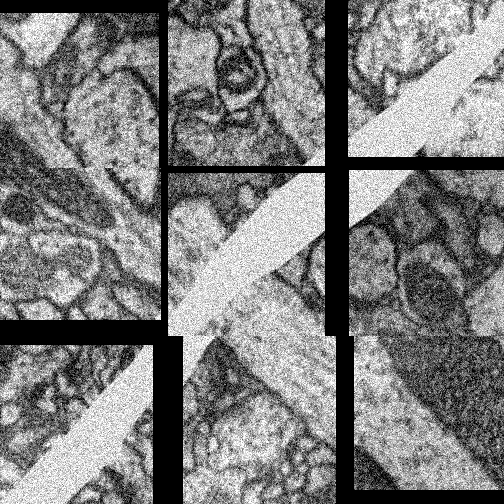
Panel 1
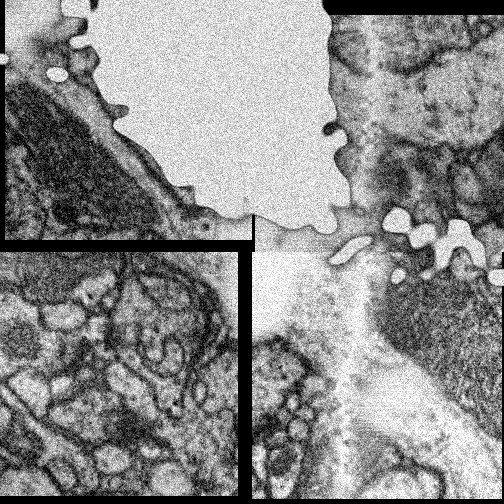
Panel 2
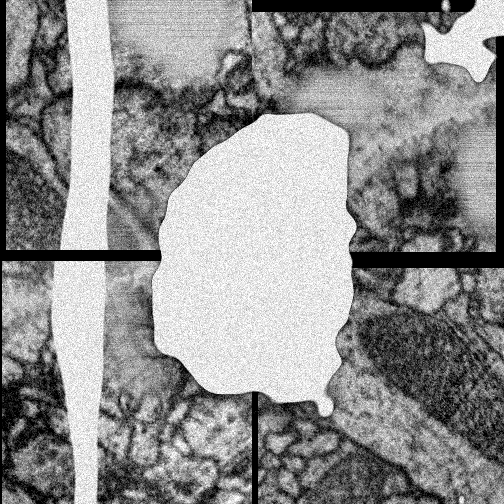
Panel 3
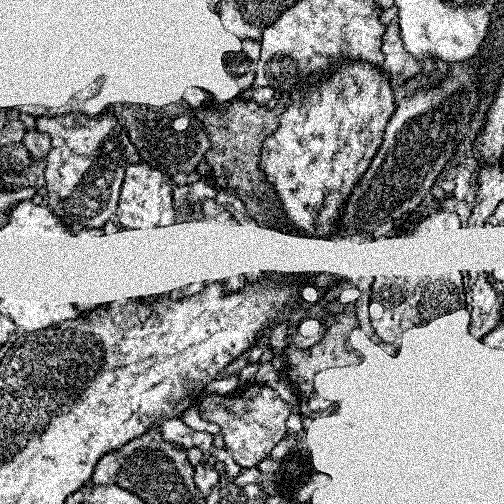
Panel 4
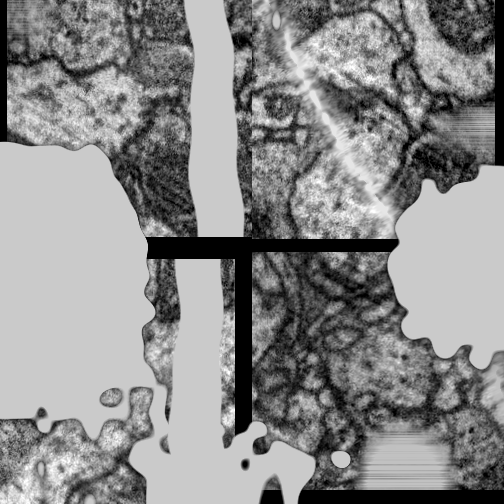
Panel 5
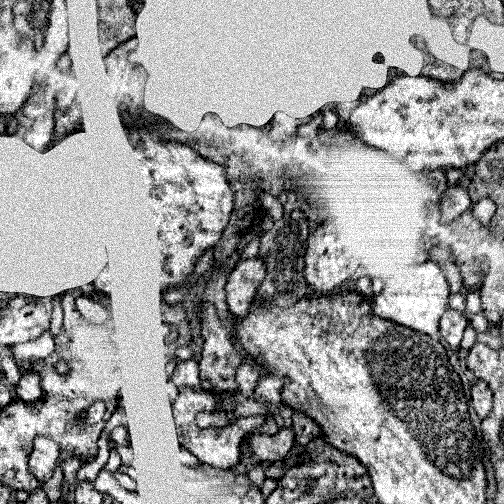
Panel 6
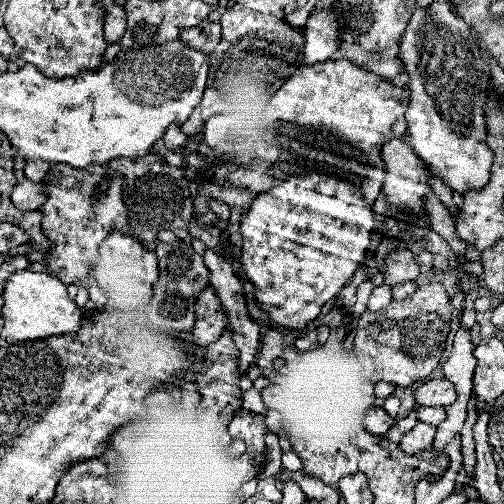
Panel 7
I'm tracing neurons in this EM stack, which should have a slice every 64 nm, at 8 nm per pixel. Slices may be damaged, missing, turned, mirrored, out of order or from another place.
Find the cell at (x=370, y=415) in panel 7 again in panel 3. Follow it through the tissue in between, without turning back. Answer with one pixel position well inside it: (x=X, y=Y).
(x=113, y=435)

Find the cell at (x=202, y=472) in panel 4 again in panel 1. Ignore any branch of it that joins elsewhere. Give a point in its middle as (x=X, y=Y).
(x=294, y=483)

